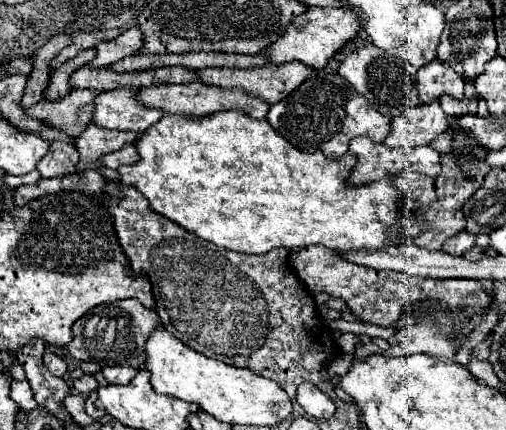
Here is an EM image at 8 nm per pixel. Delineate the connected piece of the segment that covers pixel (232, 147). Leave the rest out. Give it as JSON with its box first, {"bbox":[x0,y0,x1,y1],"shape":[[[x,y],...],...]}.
{"bbox":[119,110,421,254],"shape":[[[223,110],[201,118],[163,116],[137,138],[135,148],[139,162],[119,168],[121,184],[135,186],[149,200],[153,212],[169,218],[195,236],[233,252],[265,254],[273,248],[295,250],[309,244],[321,244],[335,250],[379,250],[381,246],[395,244],[389,238],[391,230],[399,230],[407,236],[417,236],[421,232],[417,220],[403,222],[397,216],[399,192],[393,190],[391,176],[359,188],[347,186],[347,174],[355,168],[355,156],[351,156],[351,152],[337,160],[329,160],[321,152],[305,154],[283,140],[267,120],[249,118],[243,110]]]}

